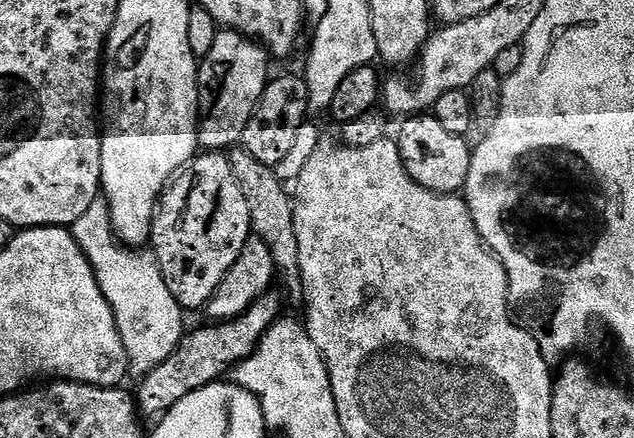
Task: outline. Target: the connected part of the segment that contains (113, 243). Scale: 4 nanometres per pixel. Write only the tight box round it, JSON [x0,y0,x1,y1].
[71,196,185,380]

